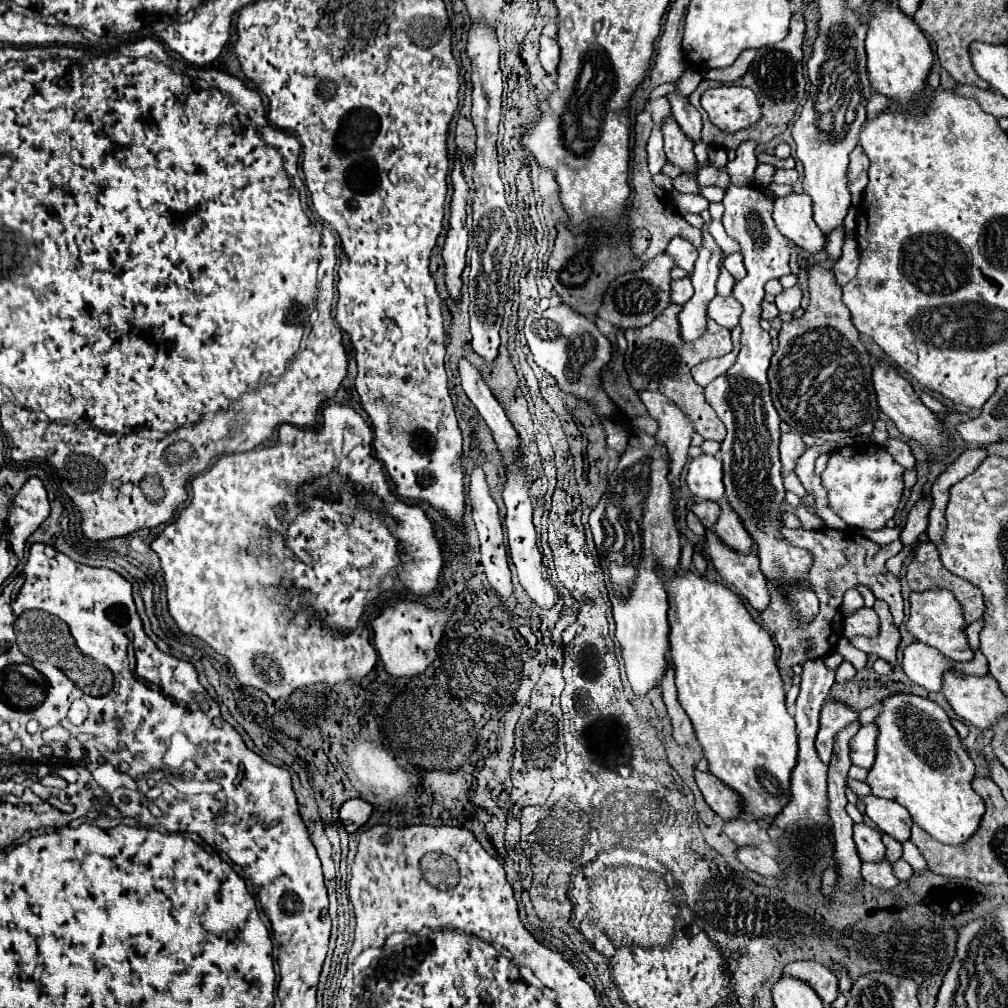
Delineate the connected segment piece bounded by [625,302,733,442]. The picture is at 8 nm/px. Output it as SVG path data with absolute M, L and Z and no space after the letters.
M671 302L667 306L667 310L663 314L659 314L649 326L637 328L637 330L625 330L625 338L629 344L629 348L625 352L625 370L629 374L631 386L637 392L651 390L651 392L665 394L669 400L673 400L673 404L677 404L677 408L681 408L685 412L685 416L693 424L695 432L699 432L705 440L723 442L725 426L717 418L713 408L707 404L707 400L703 396L703 388L693 380L689 362L703 362L711 356L729 354L733 350L731 332L727 328L719 326L715 320L707 318L705 334L699 336L699 340L685 342L681 338L681 330L679 330L679 312L681 310L683 310L681 306Z

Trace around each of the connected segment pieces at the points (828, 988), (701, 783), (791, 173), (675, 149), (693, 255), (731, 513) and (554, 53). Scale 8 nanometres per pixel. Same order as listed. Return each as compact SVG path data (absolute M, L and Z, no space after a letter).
M799 960L787 964L783 968L783 976L791 976L795 980L807 982L815 990L815 994L823 1000L825 1006L835 1002L839 996L837 978L823 964L815 964L813 960Z
M695 770L695 782L697 782L705 802L709 804L709 808L713 812L717 812L721 818L729 820L729 818L741 814L741 808L735 800L735 792L725 788L725 784L721 784L715 776L711 776L709 772Z
M775 170L775 176L773 176L773 182L775 184L795 184L797 182L797 170Z
M673 118L665 120L663 138L665 138L667 162L679 166L683 174L697 178L699 168L697 168L697 160L695 160L695 154L693 154L693 146L689 144L689 138L681 132L679 124Z
M673 238L665 252L675 260L675 266L683 268L687 274L693 272L693 264L697 260L697 248L689 240Z
M721 500L719 506L721 506L721 514L719 514L717 524L713 526L713 530L733 550L737 550L737 552L749 552L751 546L753 546L753 538L745 530L745 524L743 524L741 516L737 516L737 512L729 506L727 500Z
M541 36L539 60L541 60L541 64L543 64L543 68L545 68L547 74L557 76L557 66L559 66L559 60L561 60L561 48L559 48L557 40Z

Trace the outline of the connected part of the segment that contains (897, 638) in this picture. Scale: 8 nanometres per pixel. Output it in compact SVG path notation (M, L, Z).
M877 600L873 610L877 612L879 620L881 620L881 630L879 630L879 636L875 636L879 642L877 642L877 648L883 652L879 658L887 660L889 664L895 666L895 652L897 652L897 646L901 642L901 634L899 630L893 626L893 618L891 618L891 612L889 612L889 606L883 602L883 600Z

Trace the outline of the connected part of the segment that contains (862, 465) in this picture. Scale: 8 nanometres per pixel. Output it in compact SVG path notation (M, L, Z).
M857 444L831 452L825 472L821 474L827 490L829 508L849 526L861 530L879 530L893 518L903 494L903 468L879 444Z

